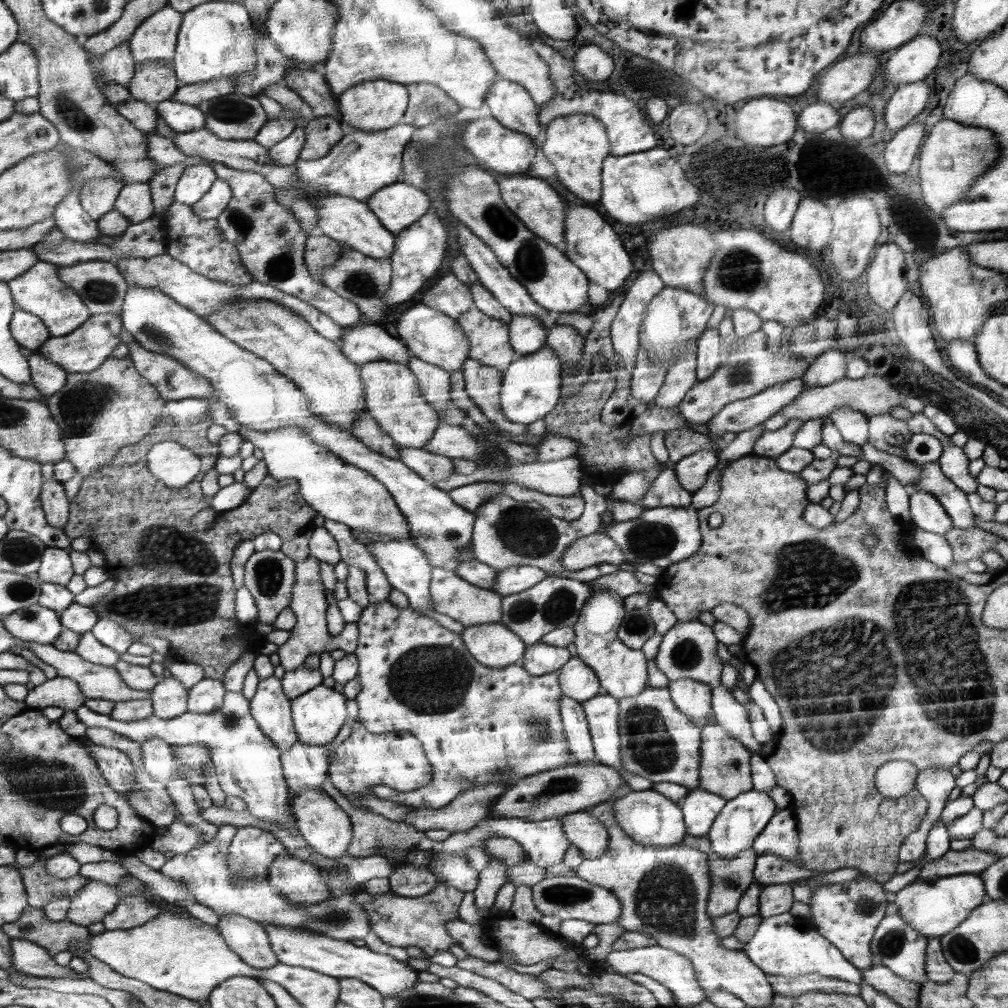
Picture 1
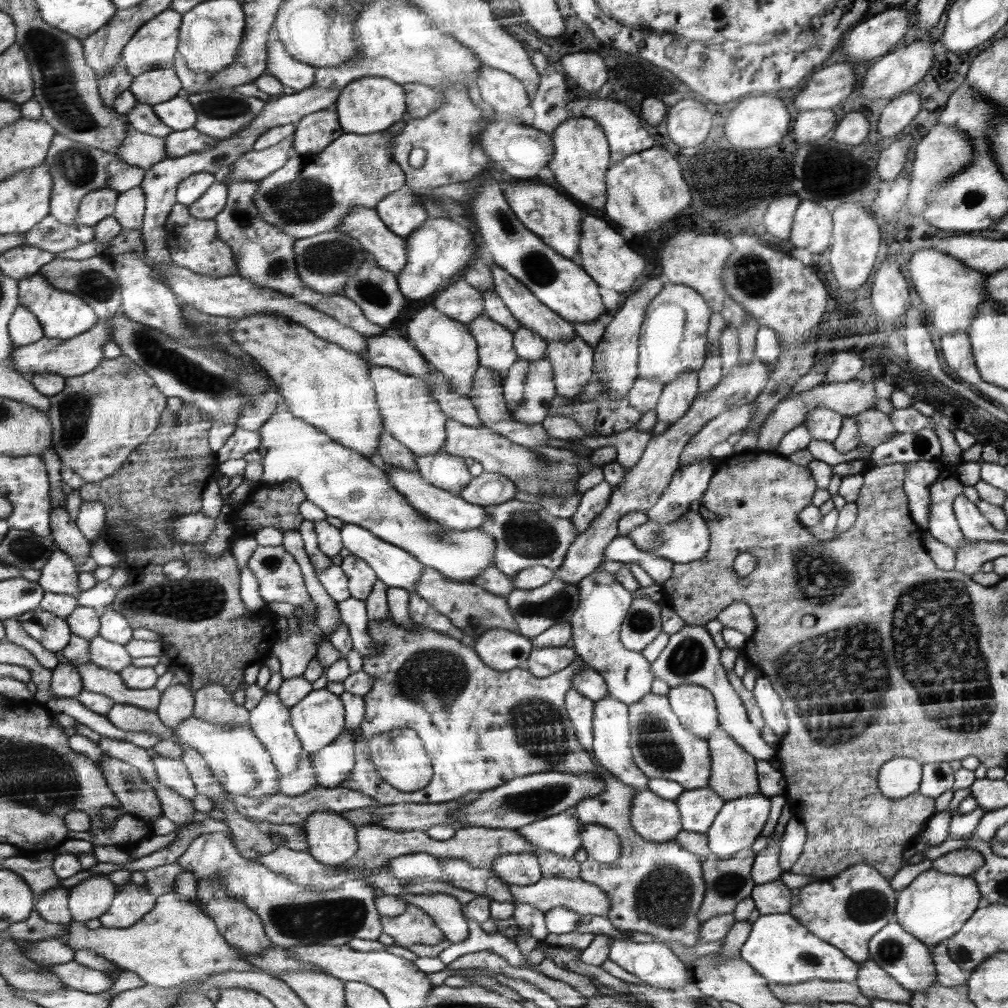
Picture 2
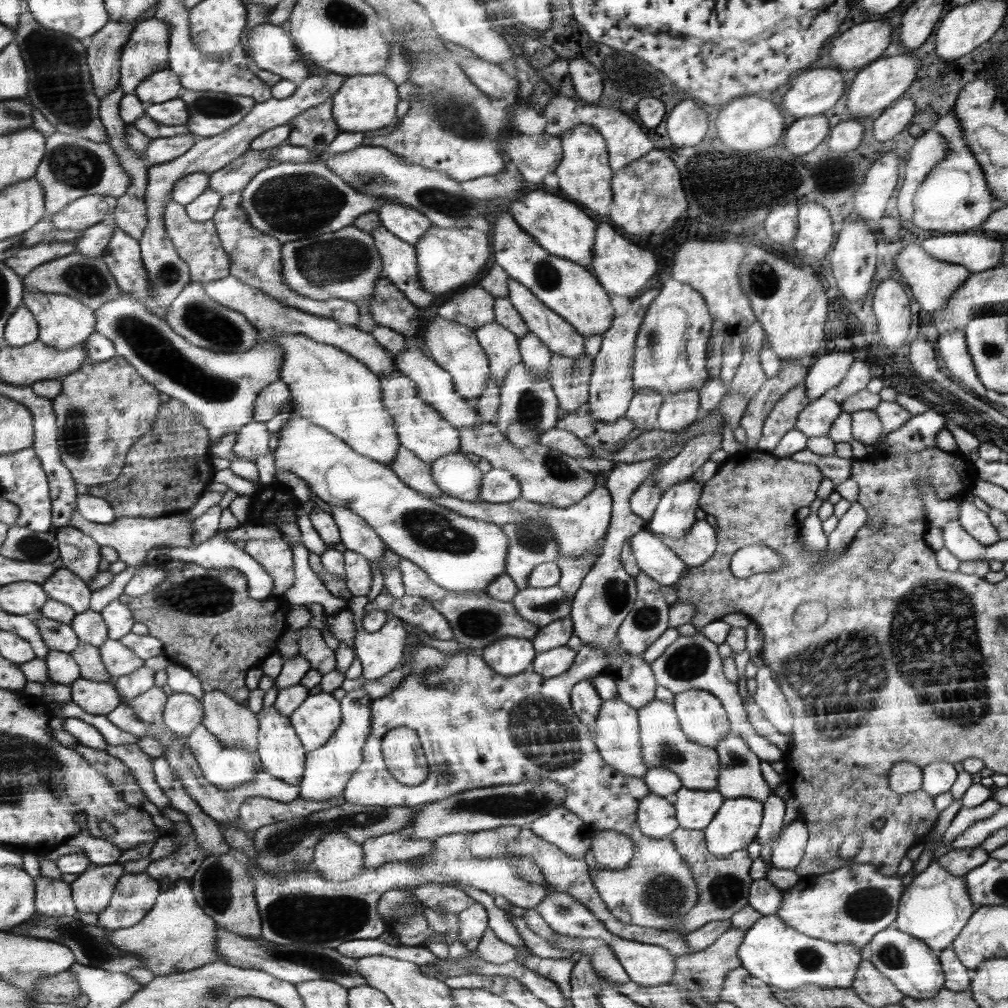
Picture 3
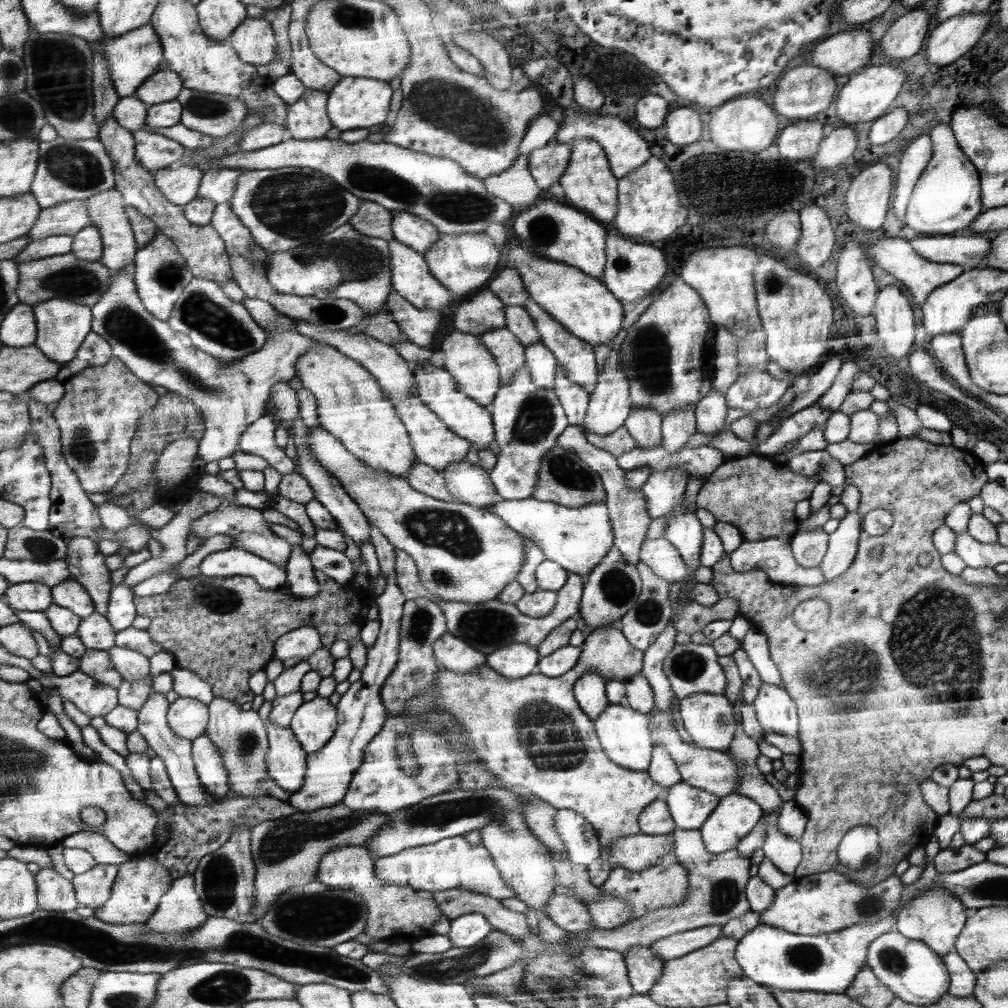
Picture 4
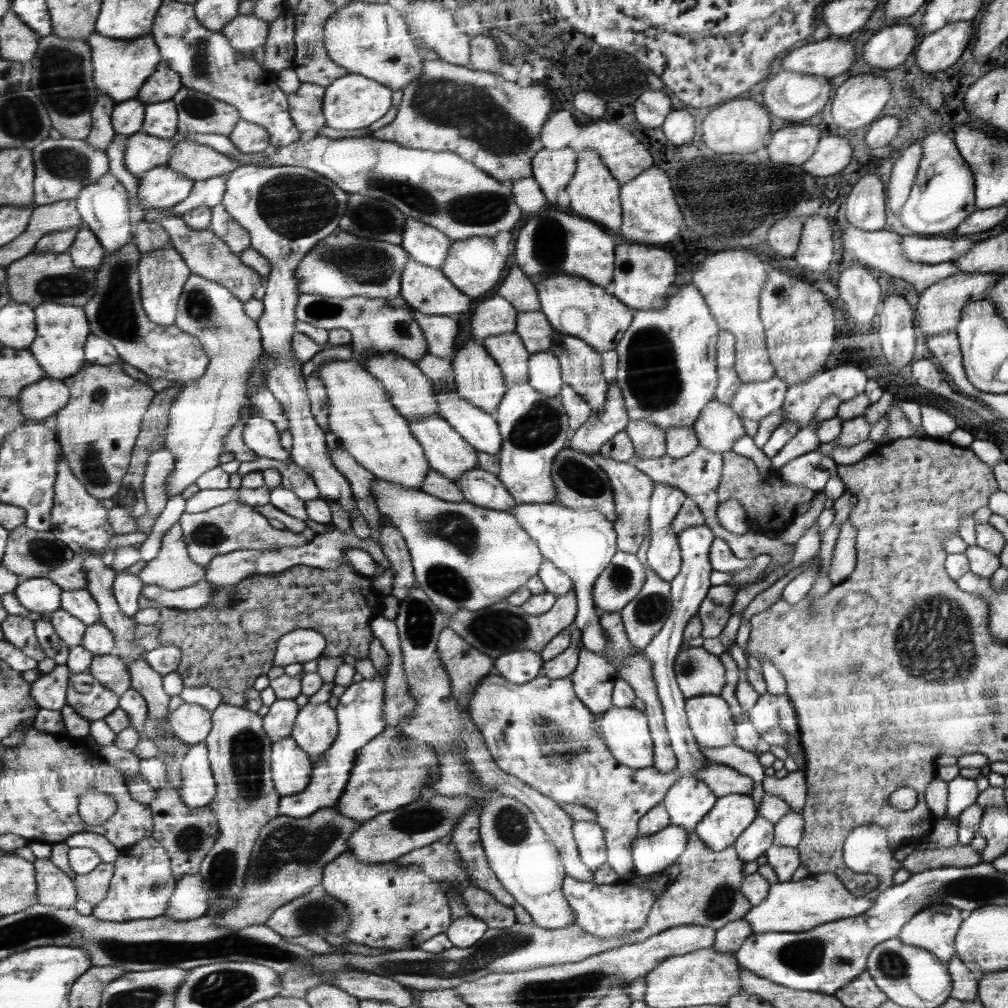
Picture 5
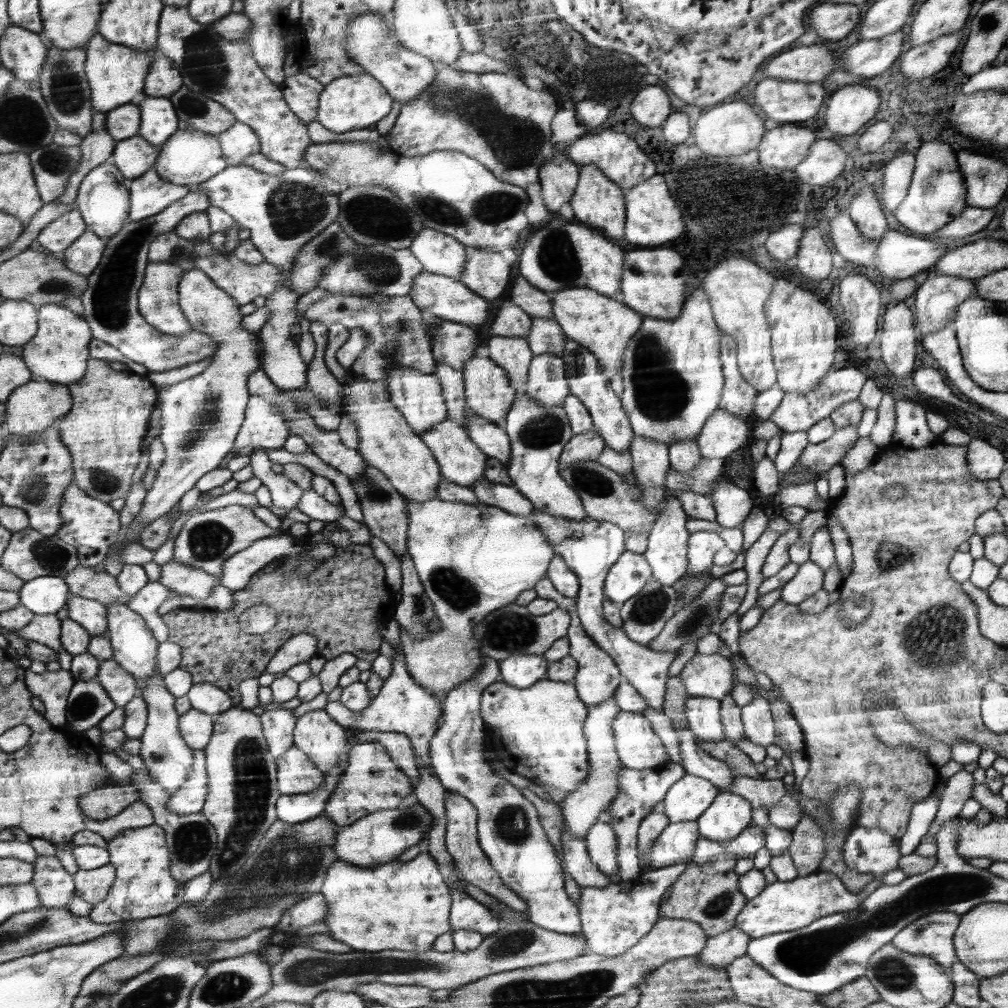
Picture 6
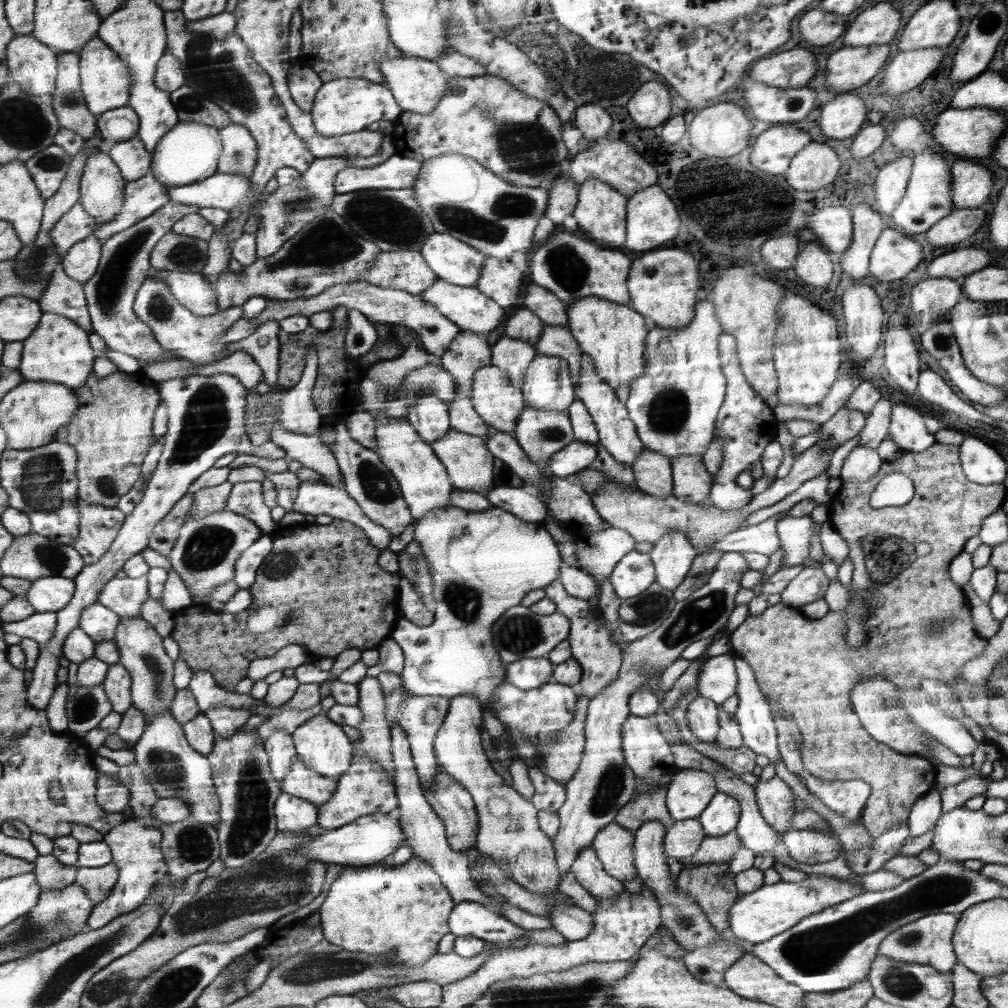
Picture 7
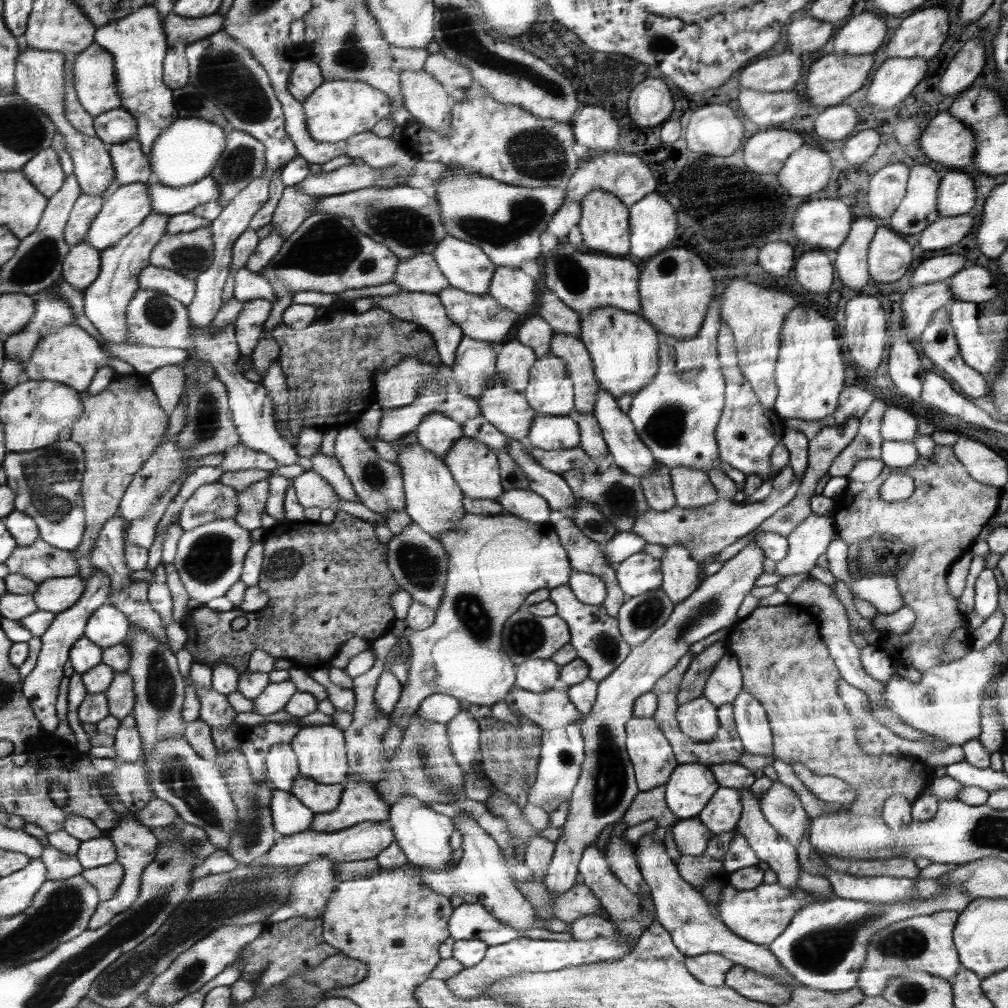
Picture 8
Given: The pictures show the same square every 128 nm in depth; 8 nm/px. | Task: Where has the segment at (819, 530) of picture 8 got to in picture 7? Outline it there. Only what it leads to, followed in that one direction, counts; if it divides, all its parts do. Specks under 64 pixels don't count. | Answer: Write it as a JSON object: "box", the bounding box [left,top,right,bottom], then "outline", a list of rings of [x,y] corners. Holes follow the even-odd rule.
{"box":[776,516,814,568],"outline":[[[808,516],[786,517],[778,520],[776,531],[780,539],[782,550],[782,568],[804,564],[804,560],[810,556],[812,536],[814,536],[814,519]]]}

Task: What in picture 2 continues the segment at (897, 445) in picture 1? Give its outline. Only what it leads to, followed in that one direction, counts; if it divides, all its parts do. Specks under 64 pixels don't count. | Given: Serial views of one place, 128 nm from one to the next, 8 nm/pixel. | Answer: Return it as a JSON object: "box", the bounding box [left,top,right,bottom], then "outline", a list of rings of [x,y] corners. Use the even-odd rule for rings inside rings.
{"box":[855,409,895,446],"outline":[[[870,409],[855,416],[860,440],[867,446],[878,446],[894,438],[895,426],[889,416],[880,410]]]}

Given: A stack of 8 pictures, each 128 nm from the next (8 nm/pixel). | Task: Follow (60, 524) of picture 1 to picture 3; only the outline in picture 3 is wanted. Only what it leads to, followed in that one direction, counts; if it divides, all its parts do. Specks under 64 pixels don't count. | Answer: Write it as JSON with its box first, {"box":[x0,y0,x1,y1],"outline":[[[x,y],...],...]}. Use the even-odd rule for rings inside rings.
{"box":[56,527,102,584],"outline":[[[74,527],[56,532],[61,546],[62,562],[80,578],[92,584],[102,572],[102,543],[86,532]]]}

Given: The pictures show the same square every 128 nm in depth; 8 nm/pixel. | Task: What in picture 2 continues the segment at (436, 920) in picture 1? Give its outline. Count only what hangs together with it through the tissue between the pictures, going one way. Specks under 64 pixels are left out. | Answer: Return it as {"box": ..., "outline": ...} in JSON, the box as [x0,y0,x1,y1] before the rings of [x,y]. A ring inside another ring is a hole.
{"box":[381,904,445,948],"outline":[[[412,904],[398,916],[381,917],[382,930],[394,938],[396,946],[408,948],[414,944],[438,945],[445,940],[444,933],[434,919]]]}

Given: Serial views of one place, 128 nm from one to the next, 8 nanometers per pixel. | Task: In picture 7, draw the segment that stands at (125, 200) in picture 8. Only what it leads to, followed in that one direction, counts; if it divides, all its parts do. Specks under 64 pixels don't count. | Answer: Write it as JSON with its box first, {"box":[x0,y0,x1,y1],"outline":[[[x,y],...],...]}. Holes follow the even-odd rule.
{"box":[96,171,172,243],"outline":[[[151,171],[140,180],[128,182],[122,213],[116,219],[100,225],[96,235],[103,243],[106,243],[116,234],[152,217],[164,206],[170,204],[170,201],[172,200],[170,200],[168,185],[160,182]]]}

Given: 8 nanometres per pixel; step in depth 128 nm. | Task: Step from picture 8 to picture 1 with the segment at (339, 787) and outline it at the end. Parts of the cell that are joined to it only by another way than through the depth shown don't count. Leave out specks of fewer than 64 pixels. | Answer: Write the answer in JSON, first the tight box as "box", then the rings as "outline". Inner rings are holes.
{"box":[250,675,299,753],"outline":[[[274,675],[259,680],[256,694],[250,701],[250,712],[282,753],[299,741],[293,725],[292,700],[282,690],[281,680]]]}

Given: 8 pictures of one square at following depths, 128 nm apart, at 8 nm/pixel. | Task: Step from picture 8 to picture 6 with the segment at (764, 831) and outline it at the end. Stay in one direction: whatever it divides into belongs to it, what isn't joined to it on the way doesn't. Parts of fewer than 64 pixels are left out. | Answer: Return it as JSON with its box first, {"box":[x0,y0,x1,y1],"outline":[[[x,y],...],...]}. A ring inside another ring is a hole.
{"box":[672,722,734,791],"outline":[[[672,722],[672,727],[680,739],[682,762],[678,763],[685,767],[686,773],[700,775],[700,777],[708,779],[720,791],[728,790],[734,780],[731,768],[722,760],[718,760],[702,750],[694,740],[694,734],[689,728],[678,728],[674,722]]]}

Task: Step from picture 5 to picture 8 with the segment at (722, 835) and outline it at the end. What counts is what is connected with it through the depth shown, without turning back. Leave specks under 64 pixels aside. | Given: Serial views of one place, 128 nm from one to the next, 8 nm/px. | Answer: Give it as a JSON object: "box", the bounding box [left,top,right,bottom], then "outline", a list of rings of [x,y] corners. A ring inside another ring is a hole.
{"box":[699,787,744,835],"outline":[[[720,787],[712,800],[700,813],[699,818],[713,835],[734,832],[744,810],[738,789]]]}

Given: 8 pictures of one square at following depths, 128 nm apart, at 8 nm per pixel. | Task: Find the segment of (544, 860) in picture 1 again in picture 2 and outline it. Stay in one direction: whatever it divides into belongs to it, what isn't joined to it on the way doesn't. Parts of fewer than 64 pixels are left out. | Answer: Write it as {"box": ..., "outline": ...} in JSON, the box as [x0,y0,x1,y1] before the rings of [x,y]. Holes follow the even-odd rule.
{"box":[517,812,583,858],"outline":[[[562,812],[522,826],[517,832],[541,850],[573,858],[576,852],[583,848],[580,835],[582,826],[579,819],[572,818],[568,812]]]}

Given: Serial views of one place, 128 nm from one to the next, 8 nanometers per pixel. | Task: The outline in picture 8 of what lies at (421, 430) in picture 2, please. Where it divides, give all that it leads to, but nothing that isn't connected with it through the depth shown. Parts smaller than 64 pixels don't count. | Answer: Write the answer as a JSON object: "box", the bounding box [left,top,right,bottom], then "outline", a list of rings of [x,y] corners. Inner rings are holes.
{"box":[443,436,505,500],"outline":[[[464,436],[450,446],[443,461],[464,494],[496,500],[505,492],[498,457],[486,443]]]}

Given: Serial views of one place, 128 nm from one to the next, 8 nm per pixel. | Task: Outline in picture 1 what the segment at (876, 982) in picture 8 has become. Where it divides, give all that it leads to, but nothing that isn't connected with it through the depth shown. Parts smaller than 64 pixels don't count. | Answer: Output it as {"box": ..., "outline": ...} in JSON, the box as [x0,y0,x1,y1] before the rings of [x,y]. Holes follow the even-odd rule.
{"box":[893,873,987,938],"outline":[[[973,873],[944,877],[935,882],[914,881],[894,895],[893,902],[898,906],[897,912],[900,912],[902,920],[908,922],[914,930],[927,938],[941,938],[954,930],[960,922],[964,922],[968,914],[987,899],[984,880],[980,878],[980,874]]]}

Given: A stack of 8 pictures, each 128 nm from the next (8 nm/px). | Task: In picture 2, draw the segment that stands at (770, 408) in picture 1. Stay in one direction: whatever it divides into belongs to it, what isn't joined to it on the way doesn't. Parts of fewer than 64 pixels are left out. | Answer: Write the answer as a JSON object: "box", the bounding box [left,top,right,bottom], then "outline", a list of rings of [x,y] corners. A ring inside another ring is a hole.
{"box":[680,402,753,466],"outline":[[[753,402],[740,409],[723,413],[704,425],[685,445],[684,452],[681,453],[680,466],[689,466],[693,464],[692,462],[712,457],[710,448],[748,427],[753,416],[752,408]]]}

